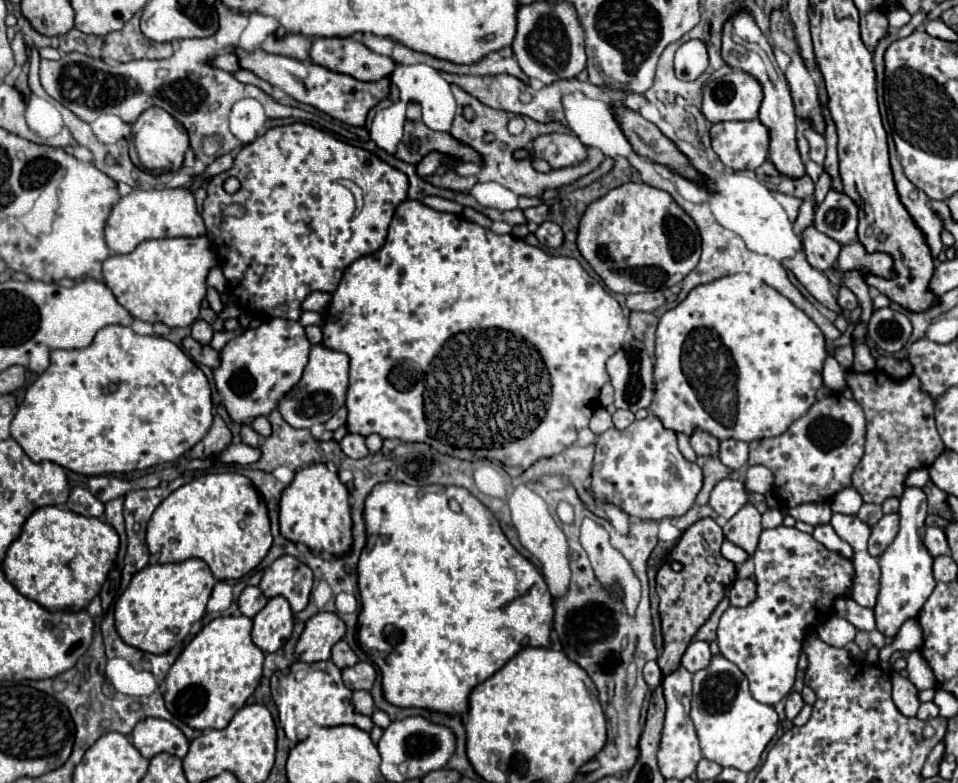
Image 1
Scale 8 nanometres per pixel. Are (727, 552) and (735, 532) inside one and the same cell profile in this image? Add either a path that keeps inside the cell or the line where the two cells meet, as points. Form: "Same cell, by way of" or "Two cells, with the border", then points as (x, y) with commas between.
Two cells, with the border (725, 541), (735, 544), (738, 548), (744, 550), (749, 557)

